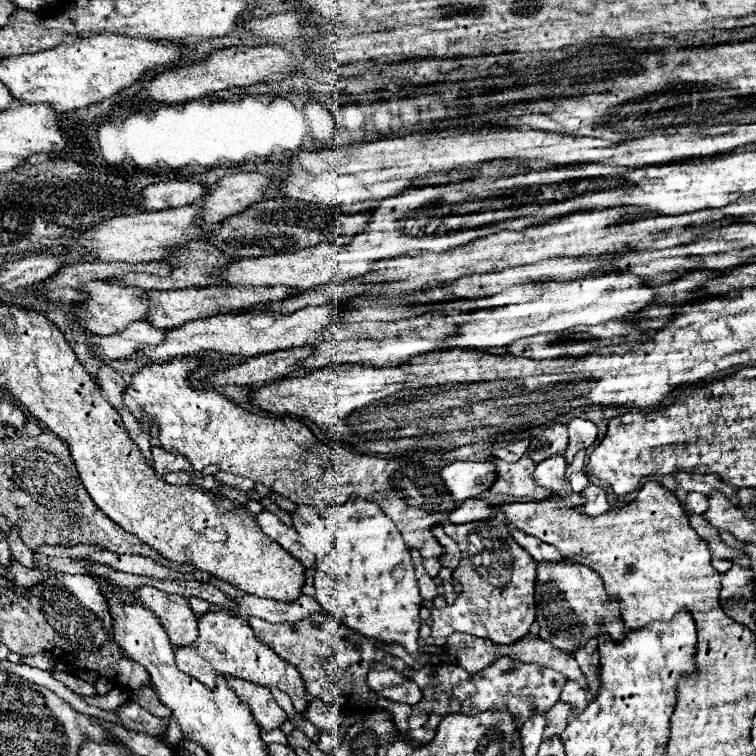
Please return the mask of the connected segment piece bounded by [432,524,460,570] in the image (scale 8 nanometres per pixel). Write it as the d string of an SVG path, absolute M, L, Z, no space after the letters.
M442 524L432 526L432 534L436 536L436 540L438 540L438 542L442 544L442 548L444 548L444 554L442 554L442 558L440 558L442 566L448 566L448 568L454 570L454 568L458 566L458 562L460 562L460 548L458 548L458 544L444 534Z

